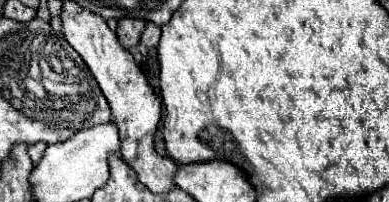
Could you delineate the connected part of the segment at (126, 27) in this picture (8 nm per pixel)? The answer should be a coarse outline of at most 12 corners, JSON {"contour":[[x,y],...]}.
{"contour":[[123,18],[117,24],[117,38],[123,48],[139,44],[143,20]]}

